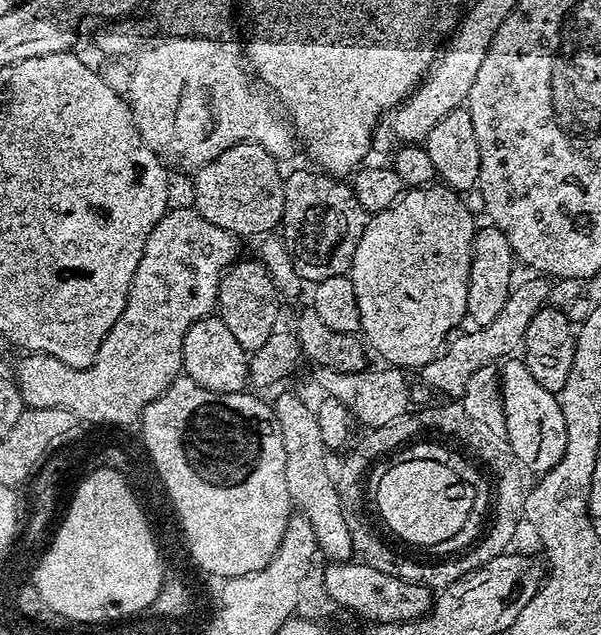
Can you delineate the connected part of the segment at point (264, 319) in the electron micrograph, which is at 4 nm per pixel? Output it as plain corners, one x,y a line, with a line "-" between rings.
239,259
222,275
216,313
222,318
224,327
232,331
236,343
240,343
247,354
252,354
268,343
268,335
276,332
277,325
274,324
278,321
278,299
279,290
274,288
274,280
269,277
265,266
258,259

